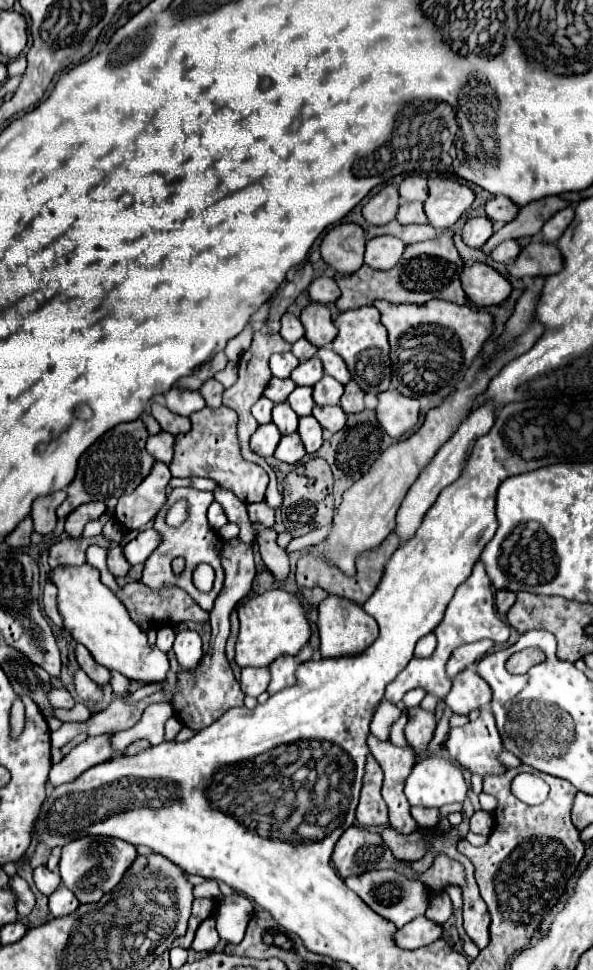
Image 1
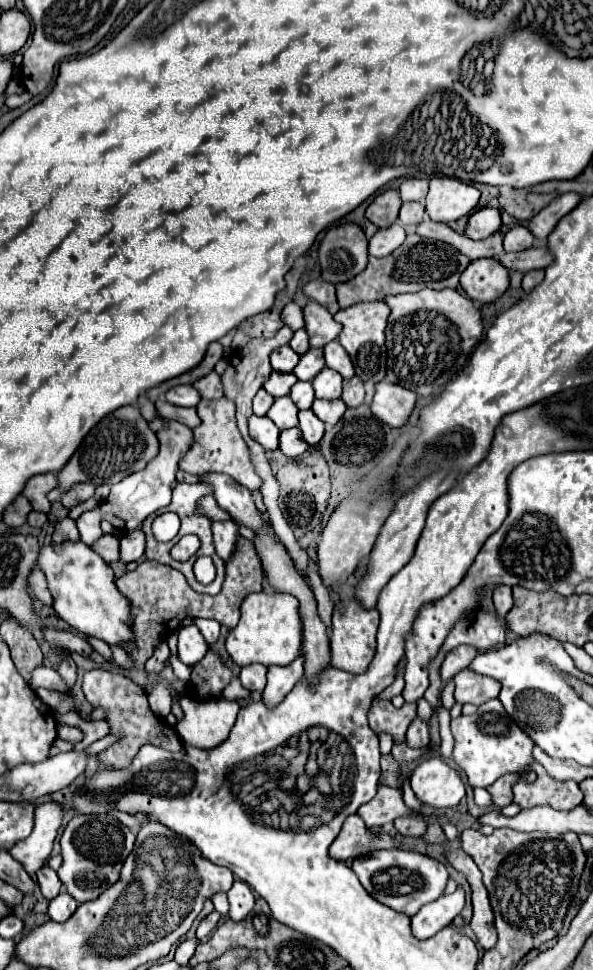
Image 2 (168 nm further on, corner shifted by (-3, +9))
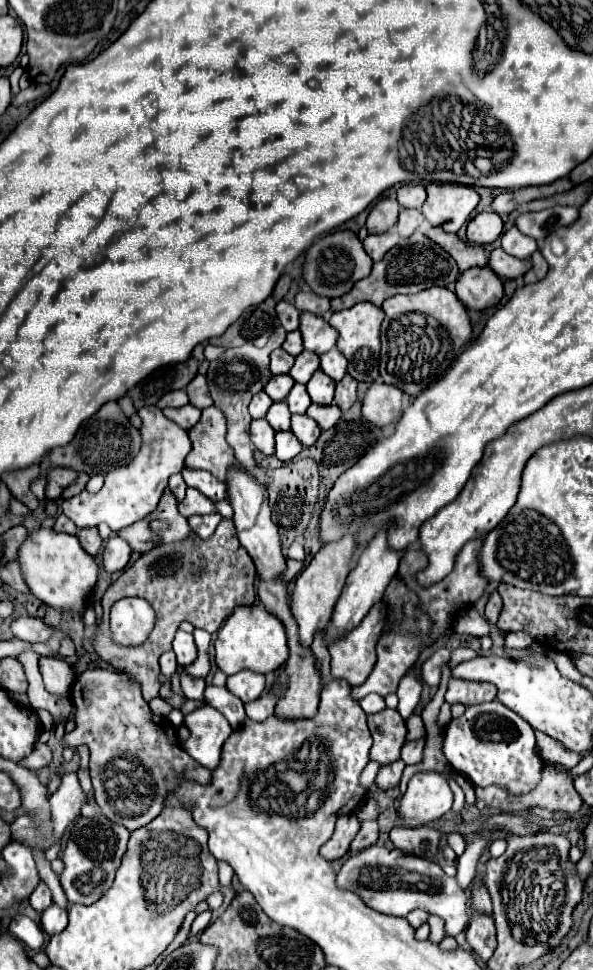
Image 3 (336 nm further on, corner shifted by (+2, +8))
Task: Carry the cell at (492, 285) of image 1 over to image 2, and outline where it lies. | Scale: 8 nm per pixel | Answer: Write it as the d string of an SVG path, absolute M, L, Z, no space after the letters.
M480 258L470 262L470 266L462 272L460 286L470 300L490 304L508 290L510 276L496 258Z

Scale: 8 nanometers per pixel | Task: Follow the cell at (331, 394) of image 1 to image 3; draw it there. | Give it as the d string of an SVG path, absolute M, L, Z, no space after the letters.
M317 369L307 383L307 391L309 391L313 403L331 405L333 393L335 393L335 381L329 375L325 375L321 369Z

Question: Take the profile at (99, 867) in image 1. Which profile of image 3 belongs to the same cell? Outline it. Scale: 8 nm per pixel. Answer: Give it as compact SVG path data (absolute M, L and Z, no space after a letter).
M97 813L95 817L77 817L67 827L67 845L63 849L65 869L59 875L59 881L69 903L93 905L101 899L101 895L113 885L123 853L127 851L127 839L129 831L113 821L107 821L107 817L103 817L101 813Z

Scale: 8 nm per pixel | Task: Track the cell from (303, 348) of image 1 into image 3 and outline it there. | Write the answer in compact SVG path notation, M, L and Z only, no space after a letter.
M291 331L287 333L287 339L283 343L283 349L287 353L291 353L293 357L297 357L301 351L303 351L303 341L301 341L301 333L299 331Z

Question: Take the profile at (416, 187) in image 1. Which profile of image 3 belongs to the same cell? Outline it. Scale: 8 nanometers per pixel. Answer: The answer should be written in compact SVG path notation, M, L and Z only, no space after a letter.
M405 183L397 189L397 201L401 207L407 209L421 209L423 201L425 201L425 187L423 185L413 185L413 183Z

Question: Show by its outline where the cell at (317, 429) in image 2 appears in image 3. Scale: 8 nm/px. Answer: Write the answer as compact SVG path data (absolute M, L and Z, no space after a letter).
M293 415L293 417L291 417L291 431L295 433L295 437L297 437L305 447L313 445L313 443L317 441L319 433L321 433L319 425L317 425L311 417L307 417L307 415Z

